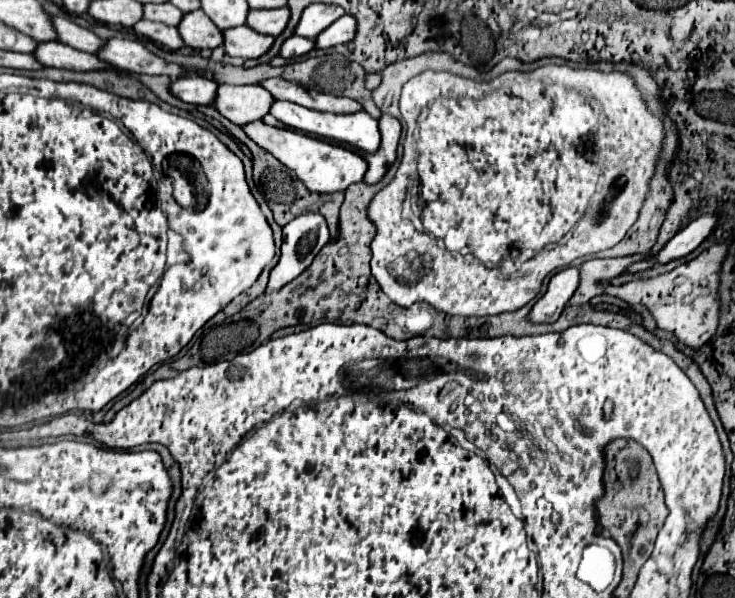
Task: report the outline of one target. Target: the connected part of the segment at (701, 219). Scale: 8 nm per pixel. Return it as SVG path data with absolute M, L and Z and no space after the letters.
M705 213L693 219L687 227L683 227L673 239L665 243L665 247L659 251L655 261L663 265L663 263L669 263L673 259L685 257L691 251L695 251L709 237L709 233L713 231L713 225L717 225L717 217L719 215L715 213Z

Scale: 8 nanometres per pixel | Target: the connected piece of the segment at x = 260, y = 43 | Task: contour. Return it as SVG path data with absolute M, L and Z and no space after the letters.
M247 25L225 29L223 33L225 33L225 43L223 43L225 51L237 51L237 53L229 53L229 55L243 57L243 59L257 59L257 57L265 55L275 41L271 35L261 35Z

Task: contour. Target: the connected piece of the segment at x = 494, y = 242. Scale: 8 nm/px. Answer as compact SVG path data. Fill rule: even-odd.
M551 64L525 73L509 71L504 76L502 81L493 79L477 83L447 71L427 69L409 79L403 87L401 115L409 125L407 133L411 133L411 141L417 143L417 153L415 145L405 137L403 159L395 179L375 193L367 207L367 217L375 225L371 273L383 293L401 307L429 303L437 311L463 317L517 311L537 297L551 271L563 269L569 265L567 261L575 261L577 257L617 245L637 221L641 205L649 195L649 183L655 175L665 131L663 121L647 109L643 93L637 89L631 75ZM411 163L415 163L417 173L409 183L405 169ZM405 191L423 221L423 229L443 239L451 253L439 247L435 237L417 233L411 221L401 217ZM527 249L535 251L531 267L527 263L523 263L525 267L485 265L499 263L507 255L515 259Z

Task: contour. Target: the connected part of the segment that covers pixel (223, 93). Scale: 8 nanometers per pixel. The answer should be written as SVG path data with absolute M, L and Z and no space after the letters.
M219 85L213 107L231 123L247 125L269 113L273 97L259 85Z

